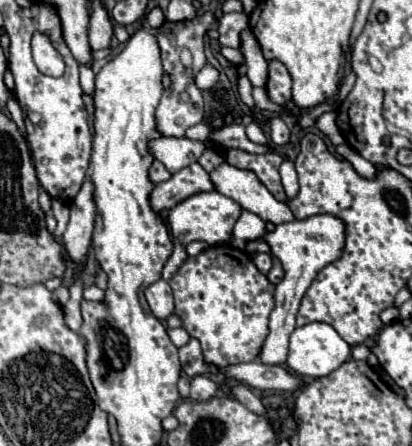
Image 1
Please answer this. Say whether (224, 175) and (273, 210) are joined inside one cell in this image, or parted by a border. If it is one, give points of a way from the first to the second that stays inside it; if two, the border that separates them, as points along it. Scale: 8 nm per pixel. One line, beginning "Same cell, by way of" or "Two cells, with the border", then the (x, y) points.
Same cell, by way of (249, 192), (269, 203)

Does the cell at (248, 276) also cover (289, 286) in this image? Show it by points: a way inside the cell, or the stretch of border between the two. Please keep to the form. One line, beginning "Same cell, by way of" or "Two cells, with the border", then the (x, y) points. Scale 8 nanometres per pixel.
Two cells, with the border (258, 359), (263, 344), (265, 343), (267, 336), (269, 335), (270, 315), (273, 311), (273, 308), (275, 307), (276, 285)

